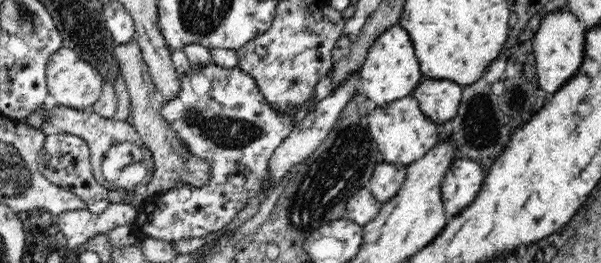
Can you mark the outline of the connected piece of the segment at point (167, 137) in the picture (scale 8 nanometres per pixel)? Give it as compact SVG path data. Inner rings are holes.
M133 36L125 44L116 44L114 54L129 92L129 122L137 129L145 146L149 148L154 158L154 173L143 186L146 192L149 195L158 195L164 191L176 189L181 185L205 186L211 174L209 163L190 152L188 146L180 140L178 134L170 128L160 113L165 100L159 96L156 86L152 83L153 78L149 74L136 37Z

